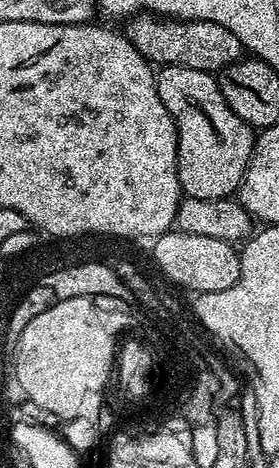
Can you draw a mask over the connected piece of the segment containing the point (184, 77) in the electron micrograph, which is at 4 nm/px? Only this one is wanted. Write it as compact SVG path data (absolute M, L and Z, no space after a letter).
M164 65L157 70L158 94L178 129L178 178L185 196L220 199L237 194L254 150L255 130L228 107L215 74Z

